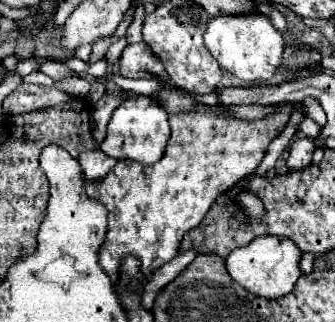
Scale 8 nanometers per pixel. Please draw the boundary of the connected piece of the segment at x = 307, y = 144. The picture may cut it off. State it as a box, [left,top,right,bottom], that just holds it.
[288,138,316,170]

